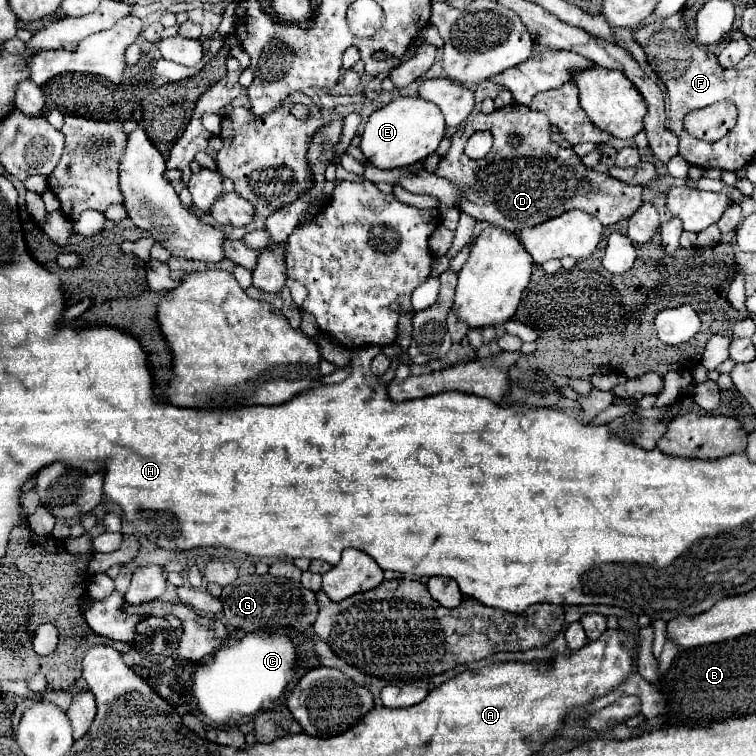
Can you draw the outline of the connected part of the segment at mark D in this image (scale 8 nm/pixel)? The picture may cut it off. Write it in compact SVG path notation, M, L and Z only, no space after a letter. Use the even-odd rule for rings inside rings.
M518 104L498 108L492 114L476 114L476 118L470 118L466 126L452 136L452 146L438 162L436 174L454 182L458 188L466 188L462 190L462 202L458 204L462 212L512 232L538 226L540 222L546 222L574 208L584 210L596 216L604 226L610 226L622 218L630 218L644 202L640 184L624 184L610 174L586 168L572 148L552 142L550 120L546 114ZM478 130L492 132L492 154L484 160L470 160L464 154L464 146L472 132ZM512 136L518 136L520 144L512 144ZM520 160L524 160L526 166L518 166L516 162ZM492 162L498 162L498 170L484 170Z

